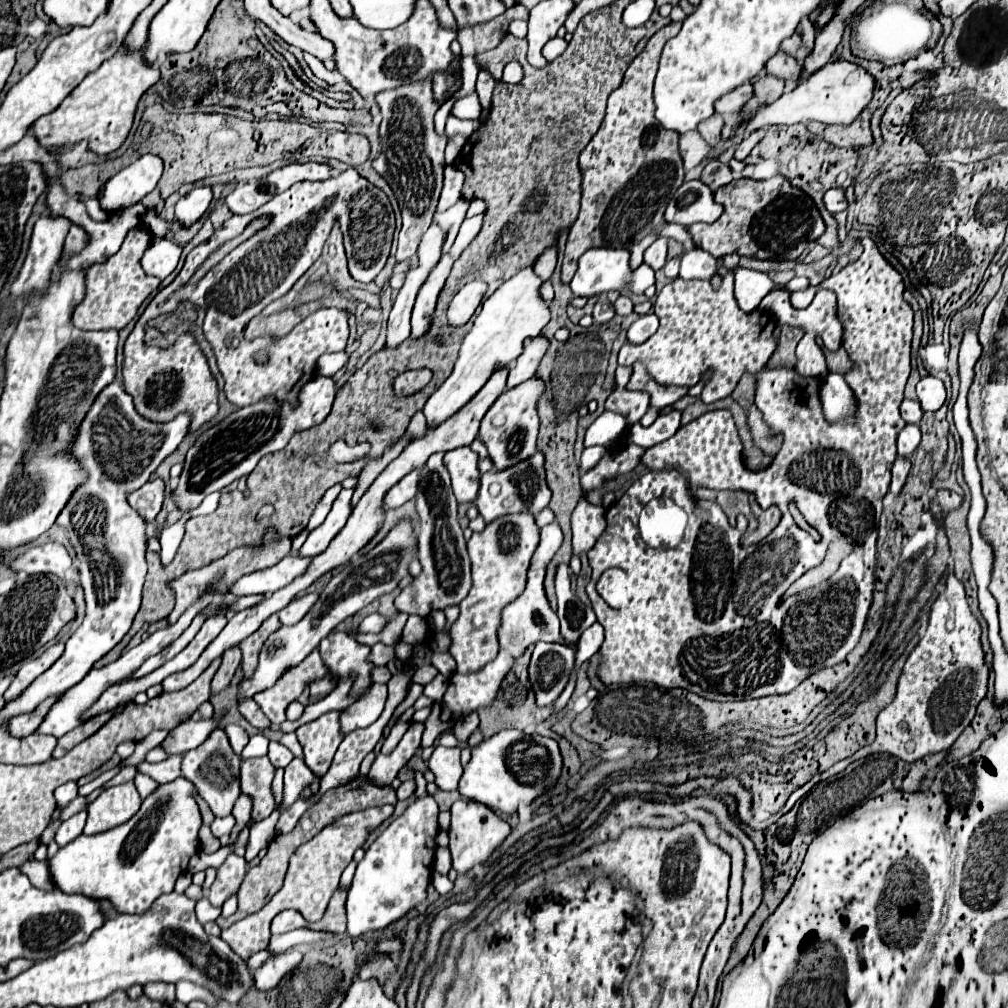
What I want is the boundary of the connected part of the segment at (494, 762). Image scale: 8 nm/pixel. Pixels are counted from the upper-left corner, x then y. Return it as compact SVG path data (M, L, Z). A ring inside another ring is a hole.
M509 729L485 739L473 749L471 761L459 781L459 793L467 799L489 805L505 815L517 813L521 805L531 805L539 795L555 787L563 771L559 745L551 737L529 737L523 731Z

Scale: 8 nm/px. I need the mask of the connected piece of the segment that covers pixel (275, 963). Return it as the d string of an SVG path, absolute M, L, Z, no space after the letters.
M289 949L281 955L275 955L271 959L267 959L263 963L263 967L259 967L255 971L255 985L257 989L263 989L263 991L269 991L273 987L277 987L277 983L289 973L293 971L299 963L301 963L301 953L297 949Z

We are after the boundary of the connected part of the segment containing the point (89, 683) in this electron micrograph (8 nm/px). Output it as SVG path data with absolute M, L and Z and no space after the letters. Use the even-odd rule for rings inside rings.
M209 591L205 597L201 597L201 599L197 601L197 605L191 605L191 607L187 609L187 613L183 613L175 625L169 625L169 627L165 627L165 629L159 629L159 631L151 633L151 635L149 635L147 639L143 639L137 647L125 651L117 661L113 661L113 663L109 663L109 665L105 665L105 667L101 667L101 669L91 669L91 671L85 675L85 679L83 679L81 683L77 683L75 687L71 687L69 691L65 691L65 693L59 697L59 701L49 709L49 713L47 713L45 719L41 721L37 733L63 737L65 733L69 733L71 729L75 729L77 725L81 725L81 723L83 723L83 715L85 715L85 713L89 711L89 707L101 697L101 693L103 693L105 689L109 689L113 683L119 683L119 681L123 681L125 677L133 675L133 673L141 667L141 663L143 663L145 659L149 659L151 655L157 655L161 649L165 649L169 643L173 643L173 641L183 633L183 629L187 629L187 625L193 621L195 613L199 613L199 609L203 609L203 607L209 605L211 601L213 601L213 593Z

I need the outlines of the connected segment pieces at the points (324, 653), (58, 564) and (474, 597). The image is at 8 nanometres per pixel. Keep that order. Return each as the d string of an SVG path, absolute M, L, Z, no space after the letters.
M331 631L319 643L319 653L335 681L347 681L351 679L351 675L355 675L349 697L363 699L369 693L373 685L371 671L375 667L369 661L369 645L359 643L355 635L349 635L345 631Z
M47 543L29 549L25 555L17 557L11 567L15 571L25 573L55 573L57 577L65 579L65 571L71 569L73 561L67 549L59 543Z
M515 513L503 515L491 521L485 531L473 533L467 541L469 559L471 559L471 579L473 587L469 595L461 601L461 613L457 621L451 625L453 645L449 653L457 661L457 671L477 673L489 661L493 661L499 653L497 645L497 631L501 625L503 609L515 601L527 585L527 571L531 557L539 545L539 527L531 513Z

